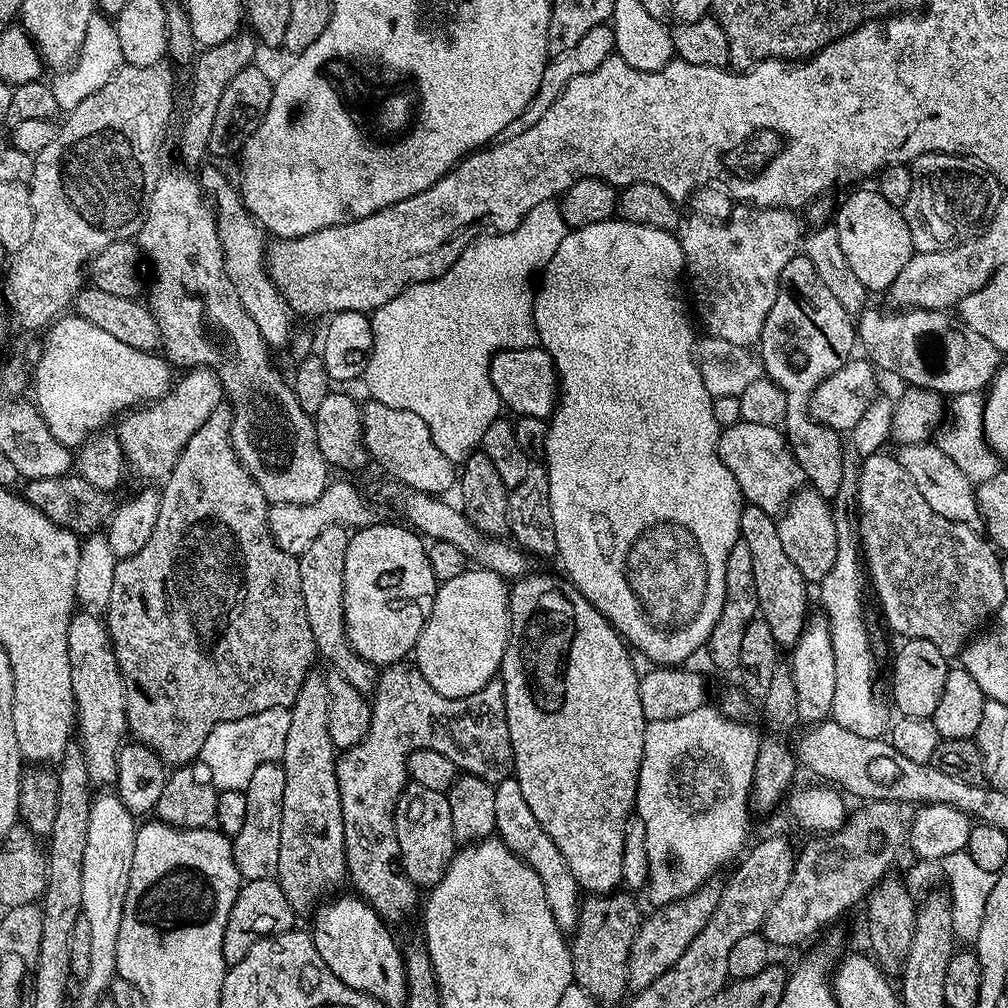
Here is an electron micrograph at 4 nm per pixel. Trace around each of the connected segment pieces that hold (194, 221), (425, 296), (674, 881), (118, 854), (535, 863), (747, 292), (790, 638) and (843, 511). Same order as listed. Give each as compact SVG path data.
M165 167L161 171L158 182L154 186L154 194L150 194L148 209L144 211L144 221L138 233L138 247L142 253L143 259L152 263L152 285L147 285L146 303L152 317L156 320L156 325L160 331L160 342L162 352L165 357L177 369L191 370L193 368L210 368L215 372L220 380L220 385L224 388L224 395L230 403L232 410L232 445L236 451L236 457L239 458L241 466L251 474L258 482L262 494L268 499L269 505L273 504L309 504L314 502L328 489L330 483L330 465L326 458L322 458L322 450L318 450L318 434L316 433L316 421L298 402L296 392L292 389L291 383L272 365L273 353L270 351L267 342L262 338L258 326L254 326L254 318L246 312L246 306L242 306L242 298L238 296L238 290L234 288L234 282L230 280L224 265L224 255L222 254L222 242L218 242L218 230L216 229L216 218L210 207L209 201L203 192L200 191L200 181L195 175L192 176L187 167L180 168Z
M551 200L542 202L538 206L534 206L534 210L530 210L530 214L524 216L524 221L514 231L481 235L473 240L466 250L462 250L462 254L454 262L454 266L450 266L450 270L446 270L433 280L427 280L421 284L410 284L406 290L402 290L402 294L390 298L390 302L386 302L386 306L377 308L370 316L374 346L362 377L362 384L368 387L367 395L371 399L382 402L382 406L390 406L394 410L410 410L410 414L418 414L418 418L422 418L422 422L426 422L426 426L430 426L430 430L436 438L438 450L442 450L442 454L446 454L446 458L450 458L454 462L467 460L473 452L480 448L482 438L486 434L486 426L490 426L490 422L498 419L502 412L500 395L490 382L492 359L495 358L497 352L502 352L505 348L537 347L536 323L532 313L534 281L537 279L538 273L550 262L550 258L554 258L554 250L558 250L562 238L569 231L569 227L564 223L560 213L559 203Z
M705 706L682 714L682 718L649 723L634 812L646 822L646 893L655 907L664 907L694 893L709 883L727 860L735 861L745 851L749 843L748 812L759 745L757 733L752 733L739 719L725 716L719 707Z
M104 790L93 799L90 806L90 830L86 830L86 854L82 857L82 915L90 922L90 970L83 973L84 985L80 988L80 1000L92 1004L116 979L116 955L118 954L118 930L122 926L122 914L126 902L126 890L130 886L130 870L134 866L134 842L138 827L137 817L122 806L115 791Z
M515 778L503 780L495 785L494 794L494 822L496 823L495 835L504 841L505 846L516 856L531 866L542 878L542 886L546 890L546 902L550 902L550 914L558 922L562 930L575 929L580 920L580 901L582 889L576 883L574 874L570 874L570 866L566 866L566 858L562 858L562 850L554 846L554 838L542 830L538 818L530 810L526 797L522 794L522 786L518 786Z
M740 204L733 207L731 216L724 221L715 221L695 213L685 219L678 232L683 250L684 276L687 287L688 284L690 286L688 292L695 315L698 320L700 318L707 335L744 348L759 343L766 317L780 289L782 270L800 250L802 231L796 216L797 213L791 209L753 208Z
M745 503L740 510L740 539L750 546L754 560L754 590L760 603L759 615L770 626L774 642L781 649L790 650L804 633L804 627L810 615L808 608L809 581L804 579L802 570L790 562L786 550L782 550L782 541L778 538L777 517L758 506Z
M840 491L831 501L831 506L838 550L834 566L830 566L830 574L818 582L819 607L828 618L830 642L834 642L834 706L830 718L861 738L881 738L889 727L890 719L887 710L876 701L876 656L872 653L872 640L868 637L868 624L864 621L866 582L862 577L862 554L858 549L849 493L847 496L847 491Z

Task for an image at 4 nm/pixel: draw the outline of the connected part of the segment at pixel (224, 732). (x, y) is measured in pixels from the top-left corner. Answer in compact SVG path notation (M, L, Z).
M271 708L262 710L262 714L250 714L250 718L238 718L234 722L222 722L210 730L206 742L202 746L198 757L199 763L205 764L210 770L212 784L220 792L226 790L244 791L250 782L250 777L254 775L254 770L263 764L271 764L279 761L284 755L286 746L286 730L290 730L290 711L286 708Z

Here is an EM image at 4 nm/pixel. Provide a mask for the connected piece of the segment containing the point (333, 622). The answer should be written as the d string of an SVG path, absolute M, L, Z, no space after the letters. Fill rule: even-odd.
M342 524L326 526L304 553L298 558L302 574L302 599L306 601L306 618L310 622L310 630L314 634L314 646L319 659L329 660L331 667L350 686L359 692L368 694L376 687L378 679L377 665L366 662L350 646L350 638L346 634L344 621L344 583L346 582L346 546L348 545L349 529Z

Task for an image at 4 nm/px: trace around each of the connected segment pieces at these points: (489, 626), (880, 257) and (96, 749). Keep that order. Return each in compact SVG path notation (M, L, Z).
M469 570L458 574L458 578L443 581L436 589L436 597L432 600L432 609L428 621L422 626L422 634L418 634L418 642L414 649L414 667L446 698L462 698L482 690L492 680L497 679L500 663L508 645L508 613L505 605L496 601L496 592L488 588L490 576L484 570Z
M875 187L860 188L857 192L852 192L840 204L840 209L835 209L834 223L838 230L838 242L842 245L842 254L846 257L846 262L850 262L850 270L854 270L854 275L866 286L869 293L887 293L894 278L902 271L902 266L910 262L913 254L912 239L910 238L910 226L906 226L906 218L899 207L886 202L885 198Z
M80 610L73 615L68 627L68 653L70 682L76 699L75 727L78 729L80 749L86 758L90 782L94 786L115 785L118 754L129 735L126 686L108 636L108 625L97 613Z

